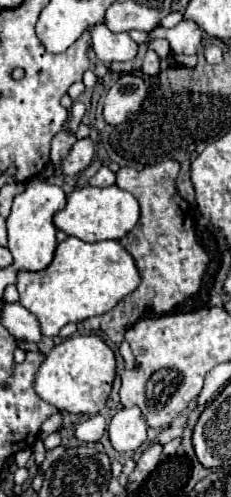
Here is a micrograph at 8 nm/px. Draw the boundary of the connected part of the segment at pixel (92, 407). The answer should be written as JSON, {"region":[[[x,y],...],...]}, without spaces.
{"region":[[[69,336],[61,344],[57,344],[41,362],[35,376],[35,392],[41,400],[59,408],[61,412],[73,414],[97,414],[111,392],[111,384],[115,378],[115,354],[113,350],[97,336]]]}

